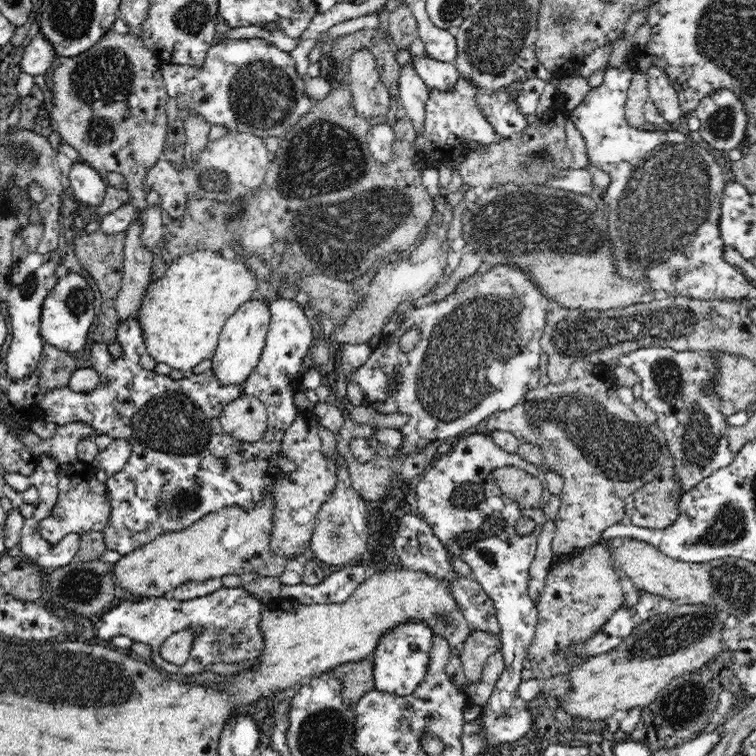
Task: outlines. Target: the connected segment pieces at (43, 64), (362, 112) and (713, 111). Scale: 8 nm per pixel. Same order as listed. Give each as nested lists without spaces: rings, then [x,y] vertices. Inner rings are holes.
[[[39,32],[38,36],[30,40],[30,44],[26,46],[20,62],[20,70],[32,76],[46,74],[52,68],[55,56],[52,43]]]
[[[367,48],[356,50],[350,57],[349,83],[354,110],[359,117],[386,114],[390,97],[382,84],[374,55]]]
[[[718,89],[700,100],[694,113],[701,121],[701,138],[712,148],[730,151],[740,145],[746,133],[746,105],[730,89]]]

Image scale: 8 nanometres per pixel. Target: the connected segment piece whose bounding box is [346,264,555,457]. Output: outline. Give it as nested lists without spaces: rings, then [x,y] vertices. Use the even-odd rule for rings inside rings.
[[[508,264],[491,266],[484,274],[476,274],[458,284],[456,292],[431,305],[417,306],[403,312],[401,323],[394,333],[382,337],[372,349],[366,364],[347,376],[347,384],[356,382],[364,391],[368,406],[387,415],[401,412],[409,416],[408,424],[398,428],[403,434],[403,445],[396,449],[408,456],[420,452],[433,440],[454,441],[462,432],[474,428],[498,411],[518,406],[525,394],[539,385],[539,364],[542,354],[540,338],[544,332],[546,316],[555,308],[553,302],[520,268]],[[410,327],[418,327],[422,338],[408,355],[399,353],[397,342]],[[393,371],[399,374],[399,383],[390,389],[386,376]]]

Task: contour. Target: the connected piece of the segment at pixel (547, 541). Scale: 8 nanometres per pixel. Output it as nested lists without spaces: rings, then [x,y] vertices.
[[[547,520],[543,525],[542,532],[538,537],[537,549],[535,552],[534,560],[530,565],[528,574],[530,580],[528,580],[528,594],[538,602],[542,590],[544,590],[544,584],[546,584],[546,578],[548,571],[551,569],[551,562],[553,558],[553,552],[551,544],[554,536],[554,520]]]

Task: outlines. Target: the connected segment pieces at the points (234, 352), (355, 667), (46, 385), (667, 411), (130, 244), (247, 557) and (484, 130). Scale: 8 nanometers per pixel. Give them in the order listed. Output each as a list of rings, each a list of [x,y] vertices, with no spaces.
[[[254,299],[236,308],[222,327],[216,351],[212,356],[211,370],[220,384],[238,386],[242,384],[260,361],[271,319],[268,299]]]
[[[370,658],[341,664],[331,670],[331,673],[340,681],[343,702],[349,708],[354,708],[364,693],[375,688]]]
[[[51,344],[43,345],[36,377],[40,389],[50,392],[60,387],[66,387],[70,382],[70,376],[76,370],[75,358],[68,352],[60,351]]]
[[[647,347],[628,352],[619,361],[640,377],[643,386],[641,399],[656,413],[655,424],[666,437],[669,463],[674,465],[681,490],[679,497],[733,461],[727,437],[729,424],[726,416],[719,412],[720,399],[717,394],[707,392],[709,382],[717,373],[712,354]]]
[[[134,222],[126,230],[124,240],[123,278],[121,290],[115,300],[115,309],[120,322],[134,316],[143,301],[150,284],[154,254],[141,242],[143,222]]]
[[[271,488],[263,492],[263,499],[254,508],[245,510],[240,506],[222,508],[212,512],[191,524],[188,528],[178,532],[166,533],[157,536],[152,542],[144,544],[128,554],[121,555],[120,560],[113,565],[112,576],[115,584],[118,584],[128,594],[134,594],[137,598],[164,597],[169,595],[179,584],[188,581],[204,581],[213,578],[221,578],[226,574],[258,573],[260,576],[279,577],[290,557],[274,556],[270,549],[270,532],[274,516],[275,502],[272,500]]]
[[[460,76],[453,84],[451,91],[439,91],[436,88],[429,88],[424,126],[421,133],[416,133],[413,144],[421,160],[431,164],[436,162],[450,164],[454,156],[465,154],[470,142],[487,145],[503,140],[503,136],[493,132],[488,119],[480,111],[480,105],[476,103],[476,87],[472,85],[472,81],[468,77]]]

